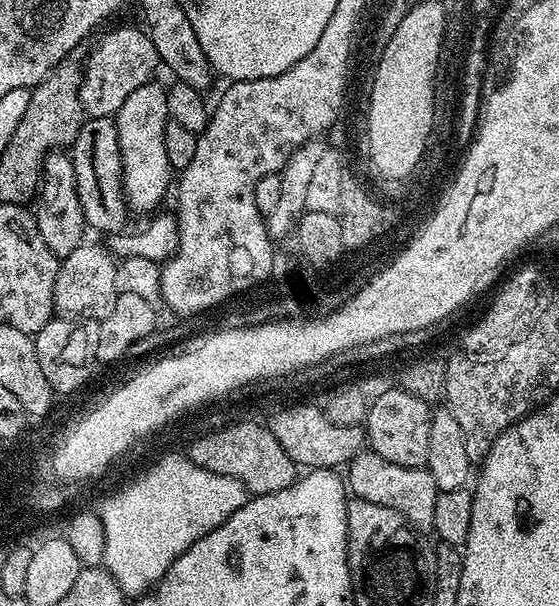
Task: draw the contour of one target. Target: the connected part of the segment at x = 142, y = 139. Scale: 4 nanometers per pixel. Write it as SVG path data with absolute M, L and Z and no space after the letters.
M134 91L125 97L125 105L113 117L117 129L117 141L121 149L121 165L123 166L123 193L127 197L127 206L132 212L154 212L167 186L172 186L173 172L169 165L169 157L165 157L165 141L163 140L163 123L147 123L147 99L143 93Z

